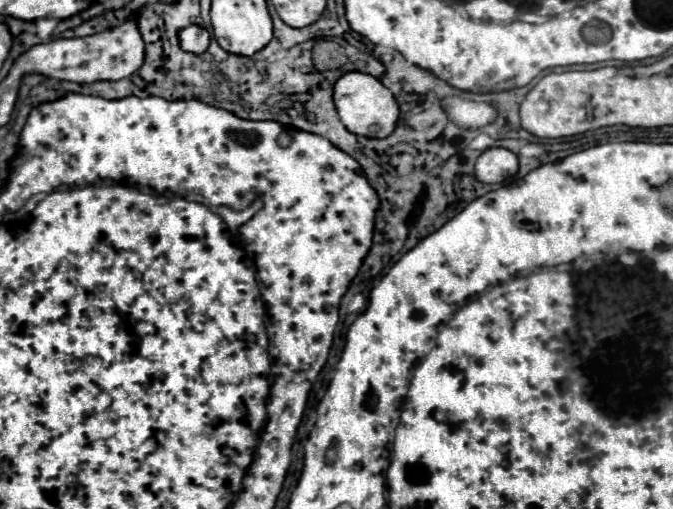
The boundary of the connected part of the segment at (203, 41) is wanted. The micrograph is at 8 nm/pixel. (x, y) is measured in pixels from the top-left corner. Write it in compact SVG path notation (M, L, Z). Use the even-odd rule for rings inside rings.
M199 25L185 27L179 33L179 39L181 39L181 47L191 53L203 53L207 51L207 45L209 45L209 33L205 27L199 27Z

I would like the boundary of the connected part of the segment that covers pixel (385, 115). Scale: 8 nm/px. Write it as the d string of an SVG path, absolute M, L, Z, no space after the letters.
M349 71L349 73L341 75L333 89L333 101L335 101L337 113L343 121L343 125L355 135L383 139L383 137L389 137L395 129L395 123L399 117L399 105L397 105L395 97L379 79L375 79L367 73Z

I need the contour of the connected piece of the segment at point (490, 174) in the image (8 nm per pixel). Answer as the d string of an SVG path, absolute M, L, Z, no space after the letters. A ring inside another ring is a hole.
M491 147L483 151L475 163L475 177L481 183L503 183L519 169L517 155L509 149Z

